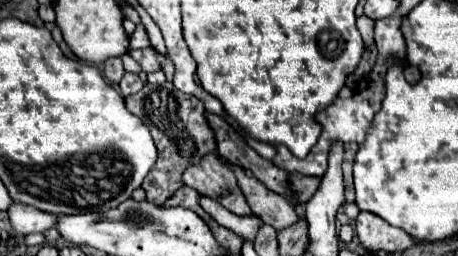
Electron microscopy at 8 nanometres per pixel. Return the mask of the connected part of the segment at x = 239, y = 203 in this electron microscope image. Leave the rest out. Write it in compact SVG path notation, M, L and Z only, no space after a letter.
M207 154L199 164L189 166L183 174L183 182L195 188L199 194L217 200L223 208L233 214L251 214L243 192L237 186L233 170L223 164L217 154Z

